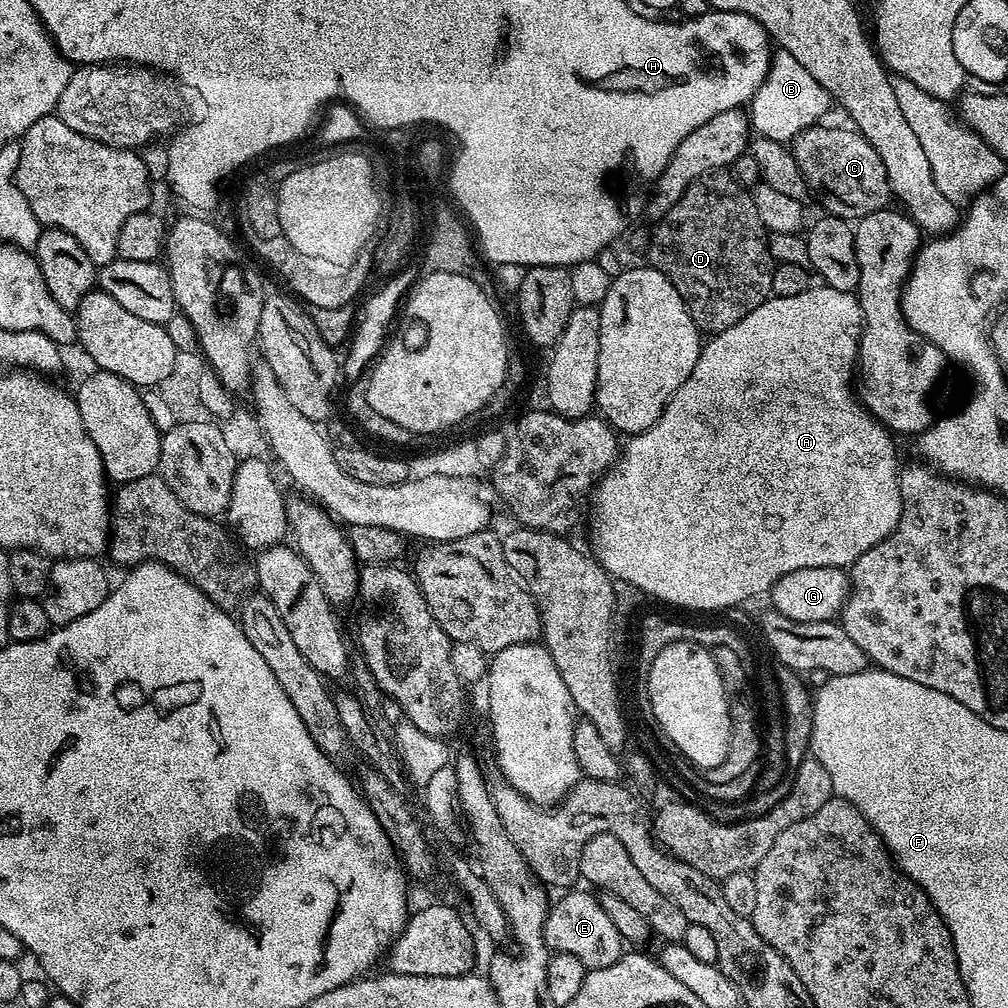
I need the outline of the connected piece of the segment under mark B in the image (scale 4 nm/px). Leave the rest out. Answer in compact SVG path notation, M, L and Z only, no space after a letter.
M783 50L773 51L772 61L768 67L762 86L752 95L750 101L750 128L756 136L765 136L781 142L795 141L798 134L808 128L814 128L825 119L828 107L833 107L834 101L813 76L798 66L794 54Z

